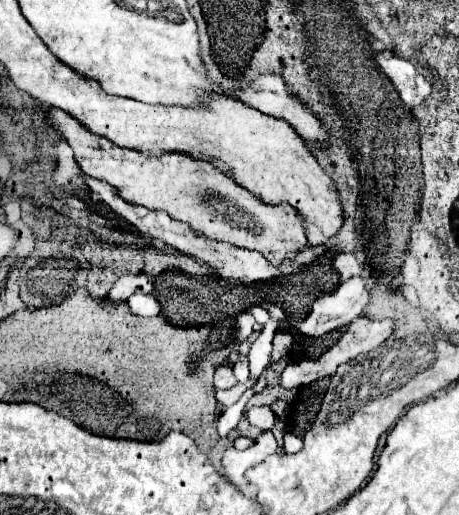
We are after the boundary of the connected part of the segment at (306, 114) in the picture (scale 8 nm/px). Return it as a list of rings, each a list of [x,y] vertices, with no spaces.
[[[272,72],[260,74],[260,76],[258,76],[256,80],[252,80],[246,88],[240,88],[240,92],[236,94],[236,98],[238,98],[240,102],[244,102],[246,106],[260,110],[262,114],[268,114],[268,116],[282,118],[282,120],[290,122],[292,128],[294,128],[306,142],[320,142],[320,144],[324,146],[326,140],[330,138],[330,132],[328,132],[328,128],[320,122],[320,118],[318,118],[302,100],[298,100],[296,94],[292,94],[292,88],[288,88],[288,84],[284,82],[284,78],[278,76],[278,74],[272,74]]]

